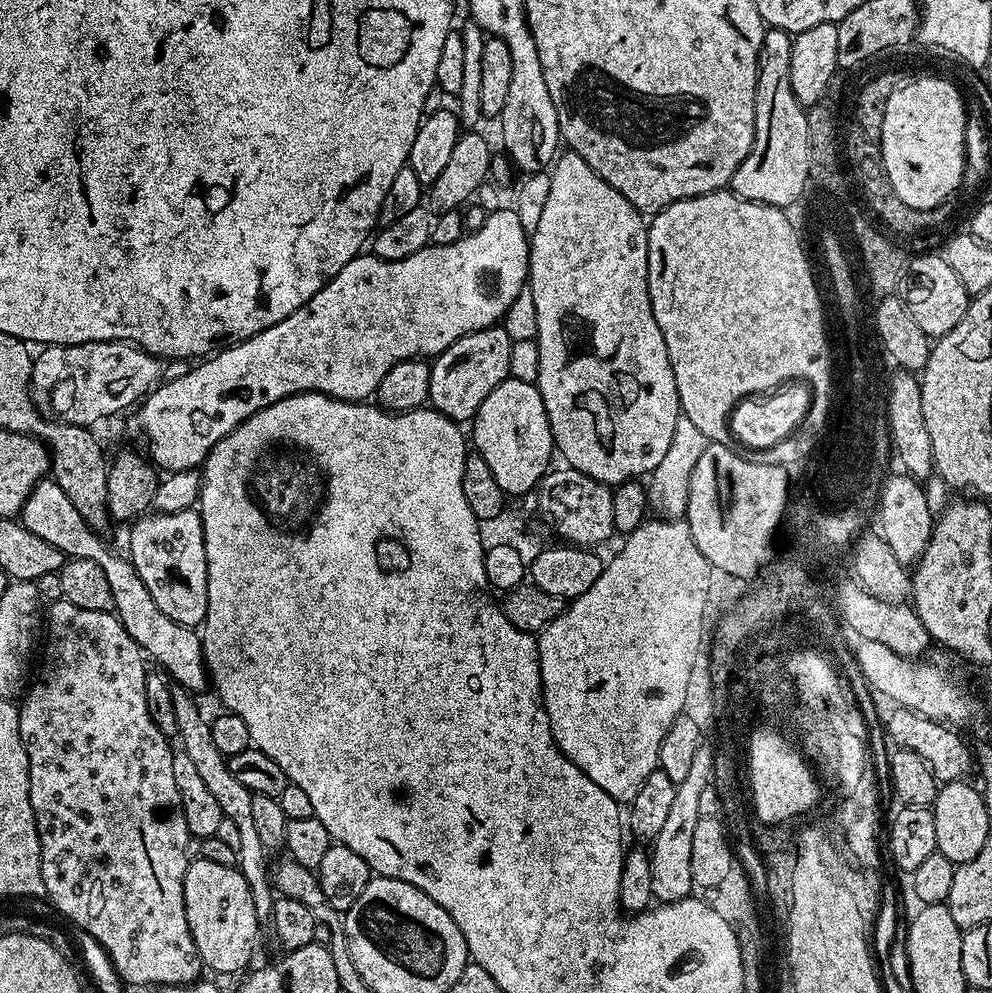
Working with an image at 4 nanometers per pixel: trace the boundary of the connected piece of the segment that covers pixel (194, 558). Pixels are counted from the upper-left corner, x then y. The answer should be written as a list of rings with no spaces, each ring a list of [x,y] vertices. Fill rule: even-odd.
[[[188,508],[178,513],[144,514],[131,528],[127,555],[158,610],[186,628],[203,625],[208,609],[208,563],[204,523],[199,511]]]

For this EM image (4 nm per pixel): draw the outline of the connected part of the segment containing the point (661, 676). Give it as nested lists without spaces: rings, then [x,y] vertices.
[[[659,518],[645,519],[635,530],[627,533],[624,545],[620,553],[611,561],[607,561],[602,574],[598,574],[598,582],[586,590],[576,600],[571,601],[560,613],[554,622],[544,627],[544,631],[538,636],[538,651],[540,654],[540,687],[544,694],[544,709],[550,718],[550,730],[554,734],[554,742],[594,782],[594,786],[602,786],[610,798],[614,798],[621,805],[631,805],[632,799],[638,794],[642,782],[650,778],[652,772],[657,771],[660,762],[660,747],[662,738],[670,730],[670,726],[681,715],[683,702],[685,701],[686,682],[689,681],[690,668],[694,663],[694,656],[702,651],[703,642],[706,640],[706,631],[703,628],[703,607],[706,601],[706,590],[709,585],[709,575],[712,568],[706,562],[702,550],[694,546],[694,538],[690,534],[688,521],[681,518],[676,520],[664,520]]]

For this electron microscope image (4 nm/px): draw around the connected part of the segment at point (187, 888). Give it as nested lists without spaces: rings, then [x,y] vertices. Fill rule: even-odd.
[[[193,859],[184,875],[184,909],[194,946],[205,969],[240,972],[251,962],[252,951],[256,948],[256,931],[262,924],[256,918],[250,886],[239,867]]]

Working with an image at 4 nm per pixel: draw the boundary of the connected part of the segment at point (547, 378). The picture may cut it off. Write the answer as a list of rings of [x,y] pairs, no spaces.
[[[564,150],[555,157],[550,168],[550,192],[546,197],[542,218],[538,228],[530,235],[528,250],[528,284],[534,298],[534,309],[537,310],[536,344],[540,350],[540,365],[535,385],[540,389],[542,402],[546,406],[548,421],[552,427],[552,439],[557,453],[564,455],[563,463],[576,468],[582,474],[594,478],[600,484],[615,486],[647,477],[669,449],[673,437],[674,426],[682,415],[680,399],[674,382],[674,370],[670,366],[670,358],[666,354],[666,338],[662,338],[662,330],[658,330],[658,322],[654,322],[654,310],[650,306],[650,290],[648,289],[648,224],[645,217],[601,178],[580,155],[571,150]]]

